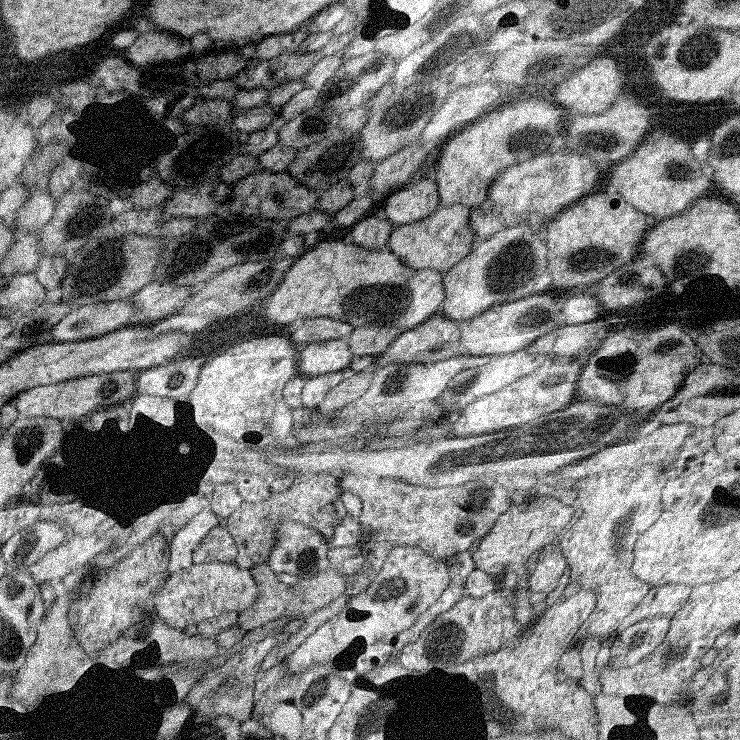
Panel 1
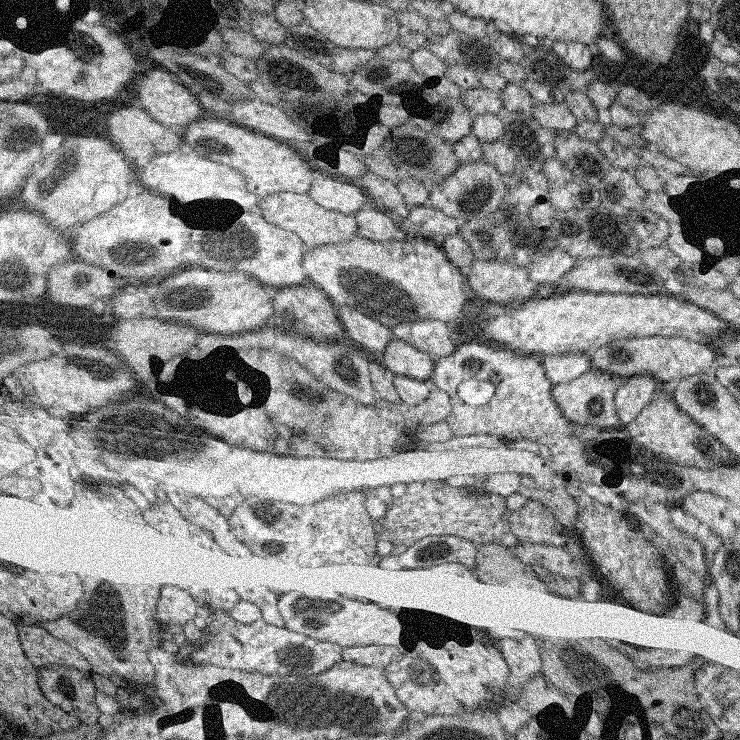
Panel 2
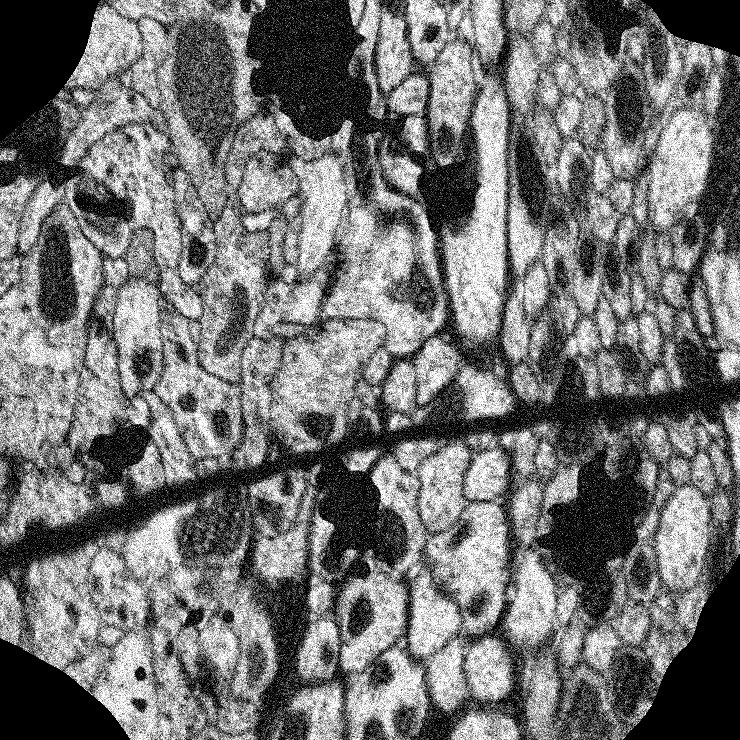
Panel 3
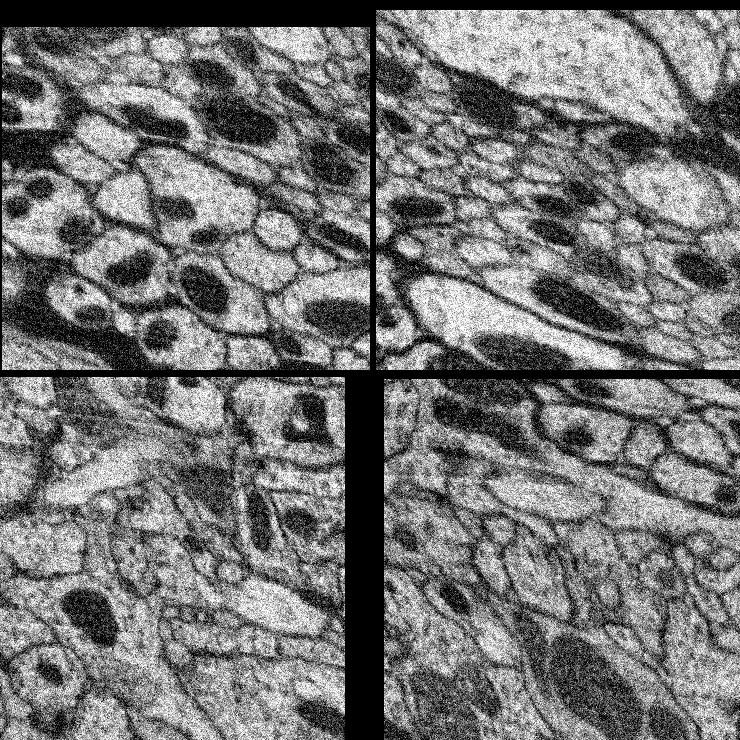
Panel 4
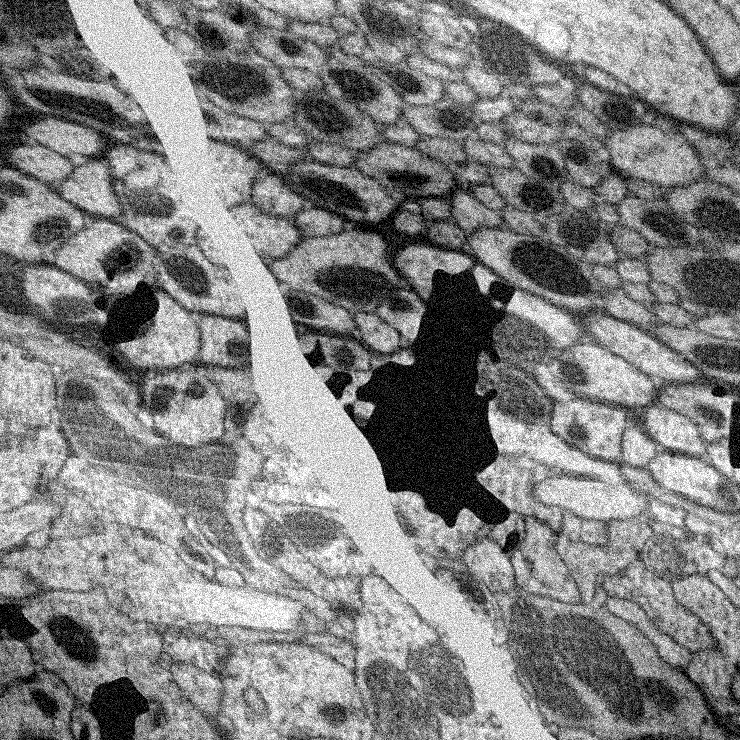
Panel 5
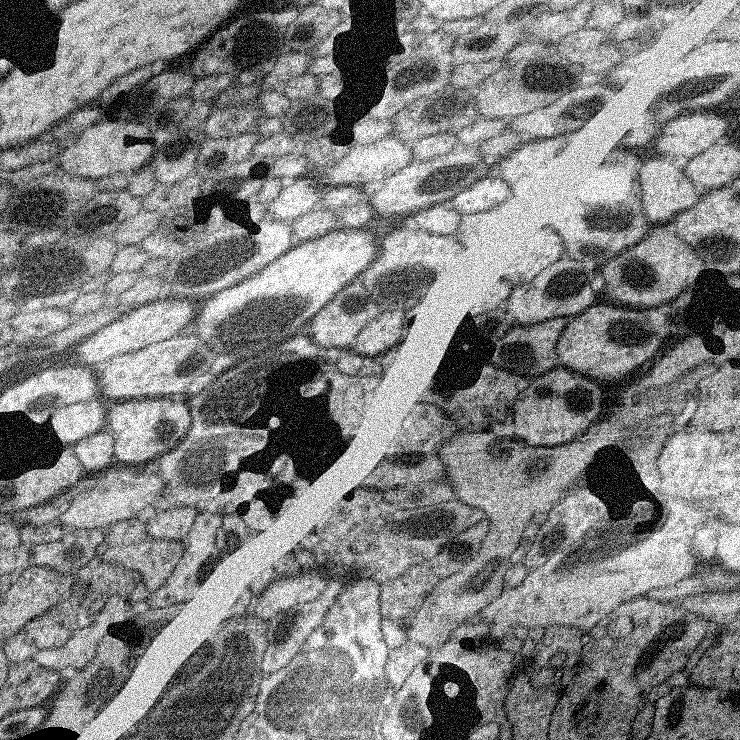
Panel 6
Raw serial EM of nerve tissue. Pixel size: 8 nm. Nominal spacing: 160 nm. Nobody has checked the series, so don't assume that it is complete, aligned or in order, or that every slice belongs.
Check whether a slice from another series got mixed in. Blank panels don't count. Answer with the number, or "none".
none

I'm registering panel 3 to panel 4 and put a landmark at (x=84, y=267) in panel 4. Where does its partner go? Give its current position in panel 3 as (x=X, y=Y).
(x=344, y=666)

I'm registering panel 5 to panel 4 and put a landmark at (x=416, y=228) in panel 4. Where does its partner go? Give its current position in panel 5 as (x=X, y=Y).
(x=441, y=205)

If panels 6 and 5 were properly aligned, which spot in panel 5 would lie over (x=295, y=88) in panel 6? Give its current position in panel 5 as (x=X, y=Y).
(x=446, y=91)

